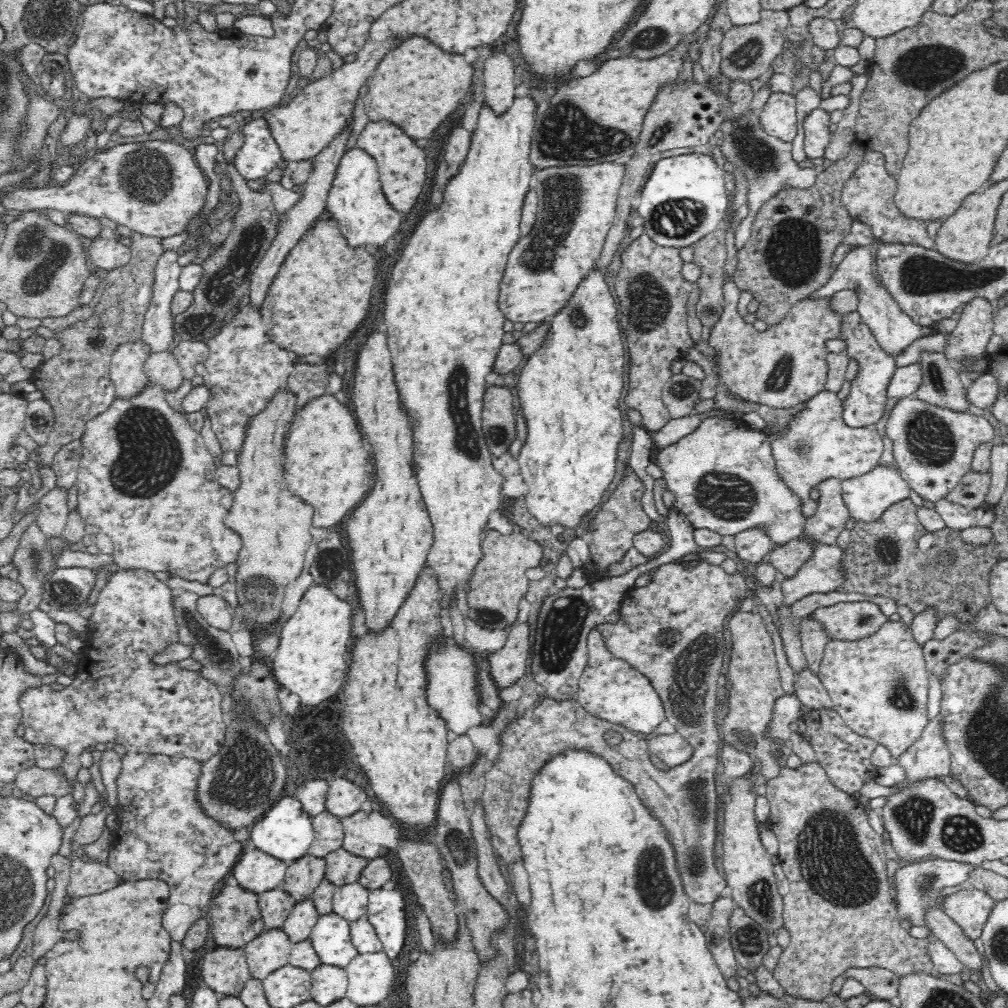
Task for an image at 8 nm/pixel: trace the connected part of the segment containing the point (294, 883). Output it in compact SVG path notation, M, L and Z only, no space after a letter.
M308 854L287 867L281 888L298 903L308 900L324 878L325 860Z

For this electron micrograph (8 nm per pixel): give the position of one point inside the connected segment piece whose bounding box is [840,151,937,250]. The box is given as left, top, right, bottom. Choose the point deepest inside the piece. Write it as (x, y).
(868, 195)

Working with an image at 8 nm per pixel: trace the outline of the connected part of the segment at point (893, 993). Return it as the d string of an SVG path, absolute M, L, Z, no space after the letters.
M848 968L842 976L861 982L865 990L872 993L876 999L892 1000L898 996L900 977L892 971L883 968Z

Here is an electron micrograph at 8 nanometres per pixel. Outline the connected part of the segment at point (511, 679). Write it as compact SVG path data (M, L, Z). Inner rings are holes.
M518 622L507 632L505 645L486 656L490 674L499 688L507 688L526 672L530 658L530 622Z

